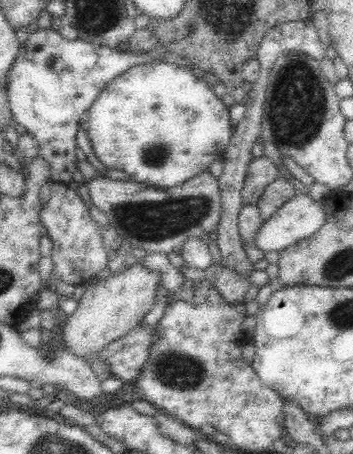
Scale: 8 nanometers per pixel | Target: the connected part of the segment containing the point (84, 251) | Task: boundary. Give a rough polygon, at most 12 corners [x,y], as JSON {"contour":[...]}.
{"contour":[[68,184],[39,222],[52,241],[45,286],[82,285],[107,267],[102,227]]}

